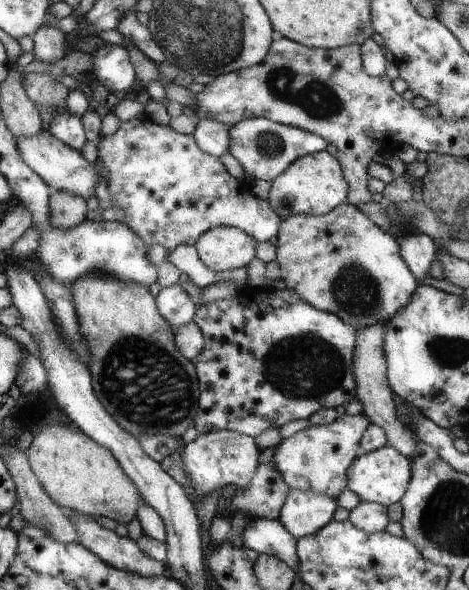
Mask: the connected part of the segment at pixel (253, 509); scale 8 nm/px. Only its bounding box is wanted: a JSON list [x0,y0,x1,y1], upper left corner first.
[231,451,290,523]

